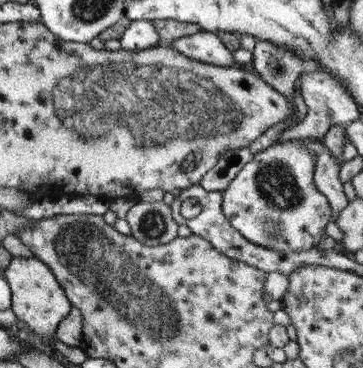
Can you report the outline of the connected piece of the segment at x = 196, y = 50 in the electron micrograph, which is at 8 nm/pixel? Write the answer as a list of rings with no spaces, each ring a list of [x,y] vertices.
[[[201,31],[170,44],[174,50],[188,58],[194,58],[214,66],[230,67],[234,62],[232,51],[222,45],[216,32]]]

